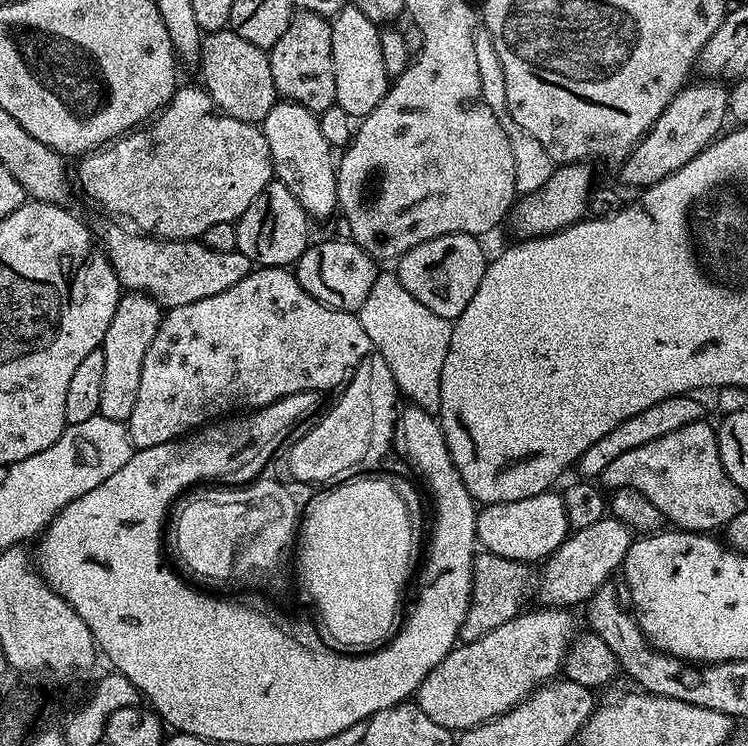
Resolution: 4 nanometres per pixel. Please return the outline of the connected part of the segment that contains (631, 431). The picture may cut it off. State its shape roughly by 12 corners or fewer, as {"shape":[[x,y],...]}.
{"shape":[[692,394],[671,396],[618,422],[578,462],[603,477],[626,450],[704,420]]}

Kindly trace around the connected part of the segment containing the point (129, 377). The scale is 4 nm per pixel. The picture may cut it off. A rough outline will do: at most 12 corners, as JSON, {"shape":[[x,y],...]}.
{"shape":[[125,291],[104,335],[99,415],[124,424],[158,334],[153,296]]}

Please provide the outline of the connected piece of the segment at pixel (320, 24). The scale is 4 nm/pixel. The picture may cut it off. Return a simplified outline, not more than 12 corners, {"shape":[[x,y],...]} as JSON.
{"shape":[[297,11],[268,52],[277,97],[336,104],[329,17]]}

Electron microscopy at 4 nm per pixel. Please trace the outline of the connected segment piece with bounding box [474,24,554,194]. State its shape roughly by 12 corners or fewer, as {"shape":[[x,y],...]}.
{"shape":[[477,25],[474,50],[483,101],[506,130],[517,193],[536,192],[554,171],[538,138],[506,102],[492,35]]}

